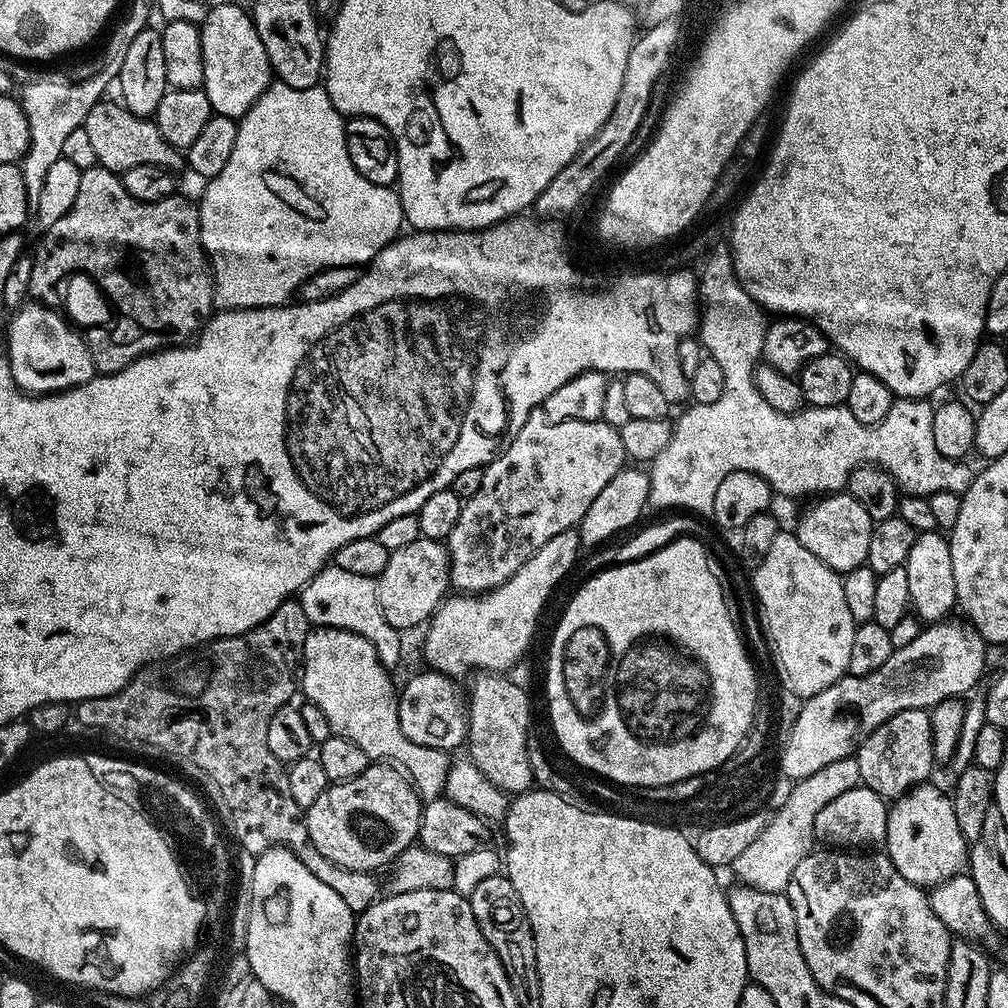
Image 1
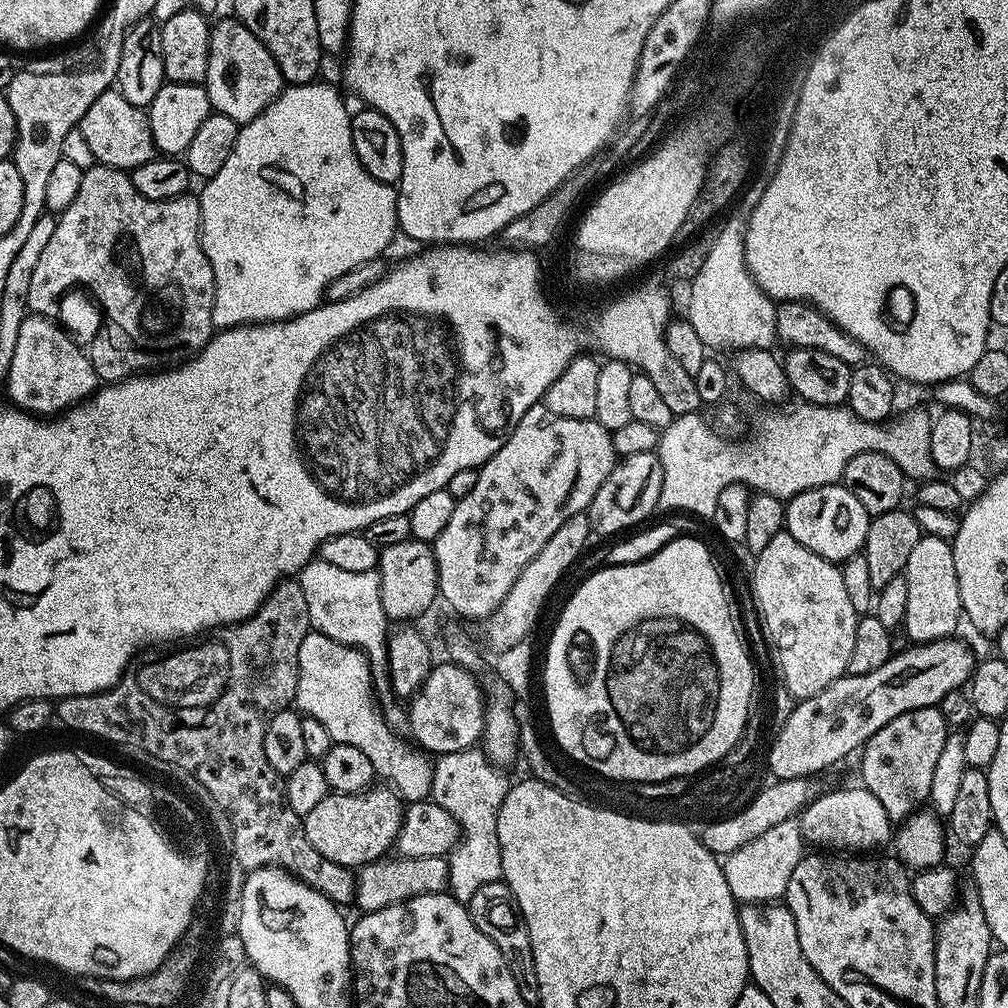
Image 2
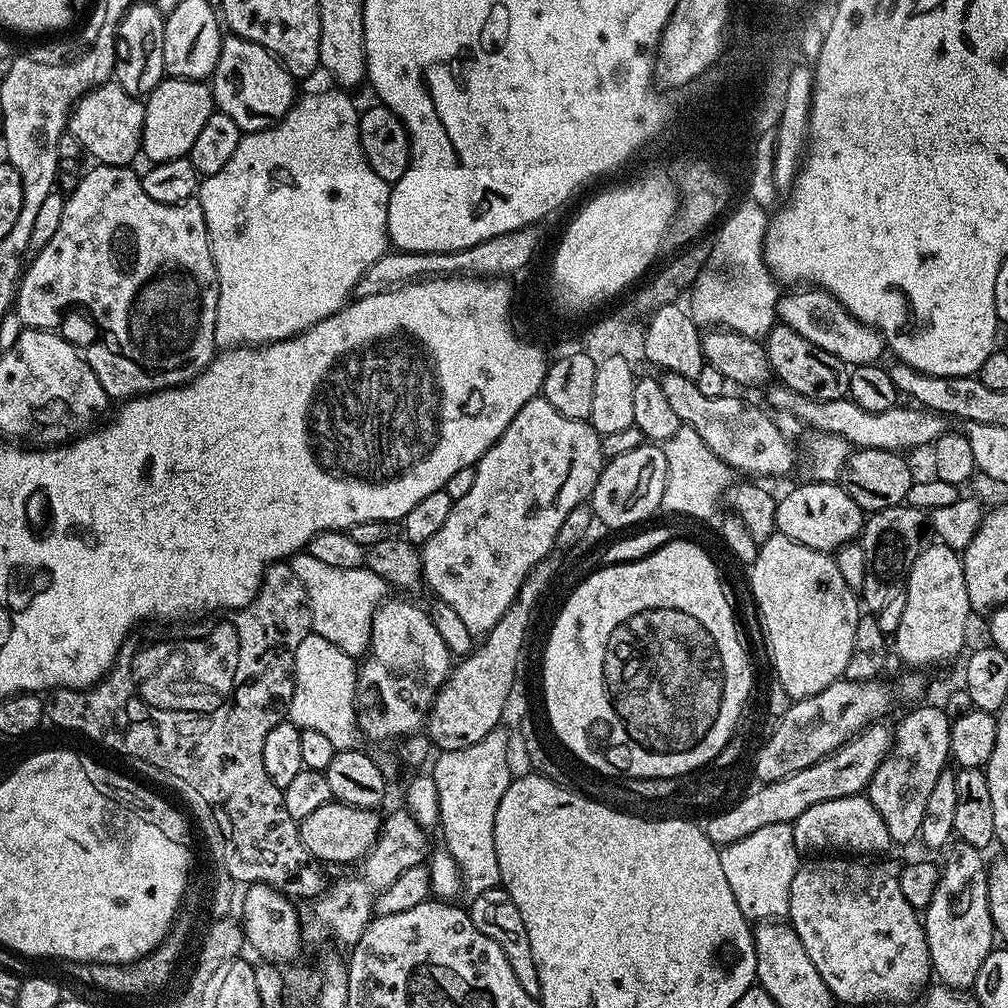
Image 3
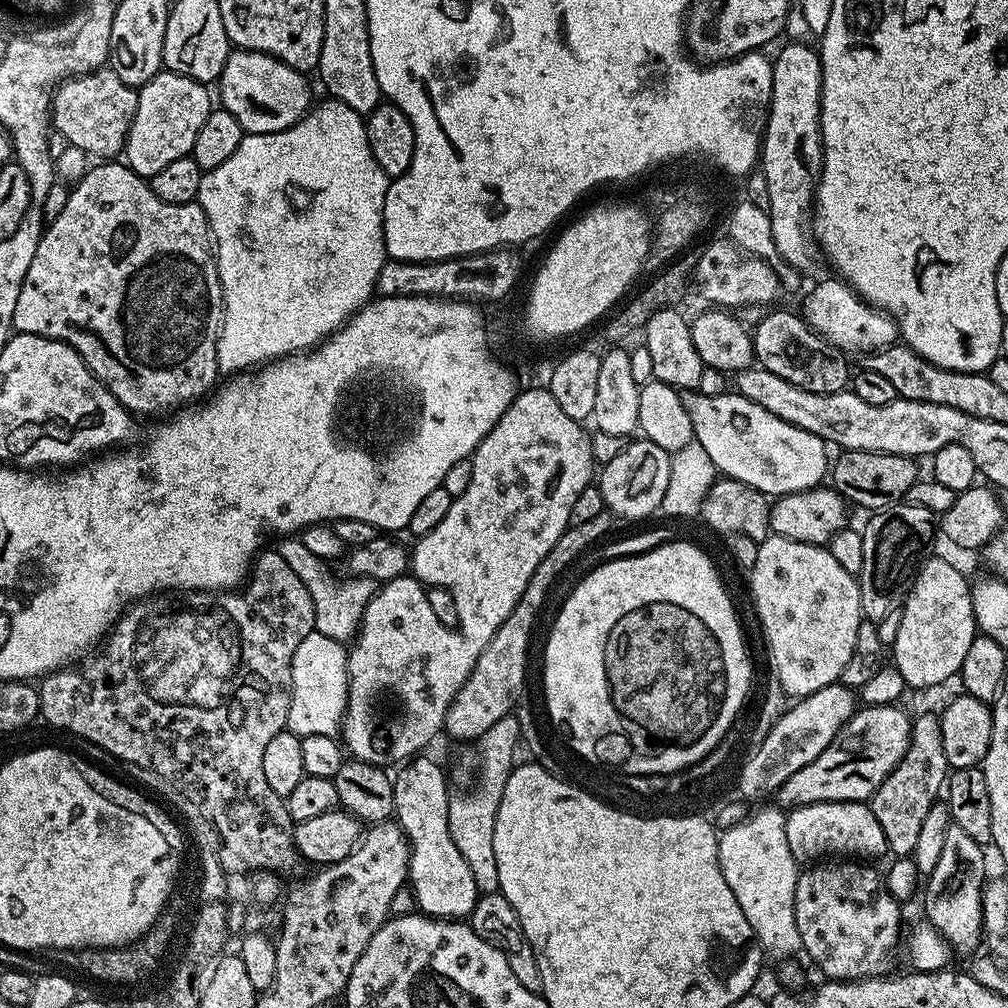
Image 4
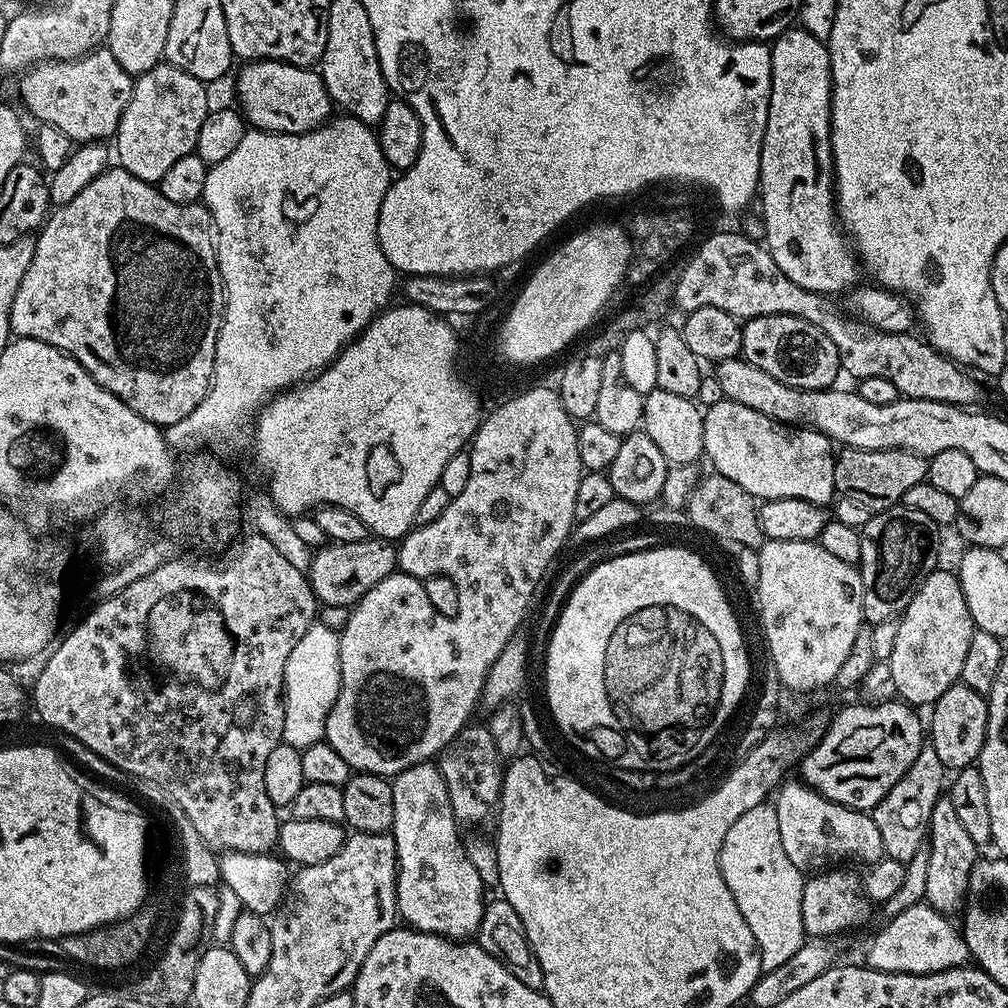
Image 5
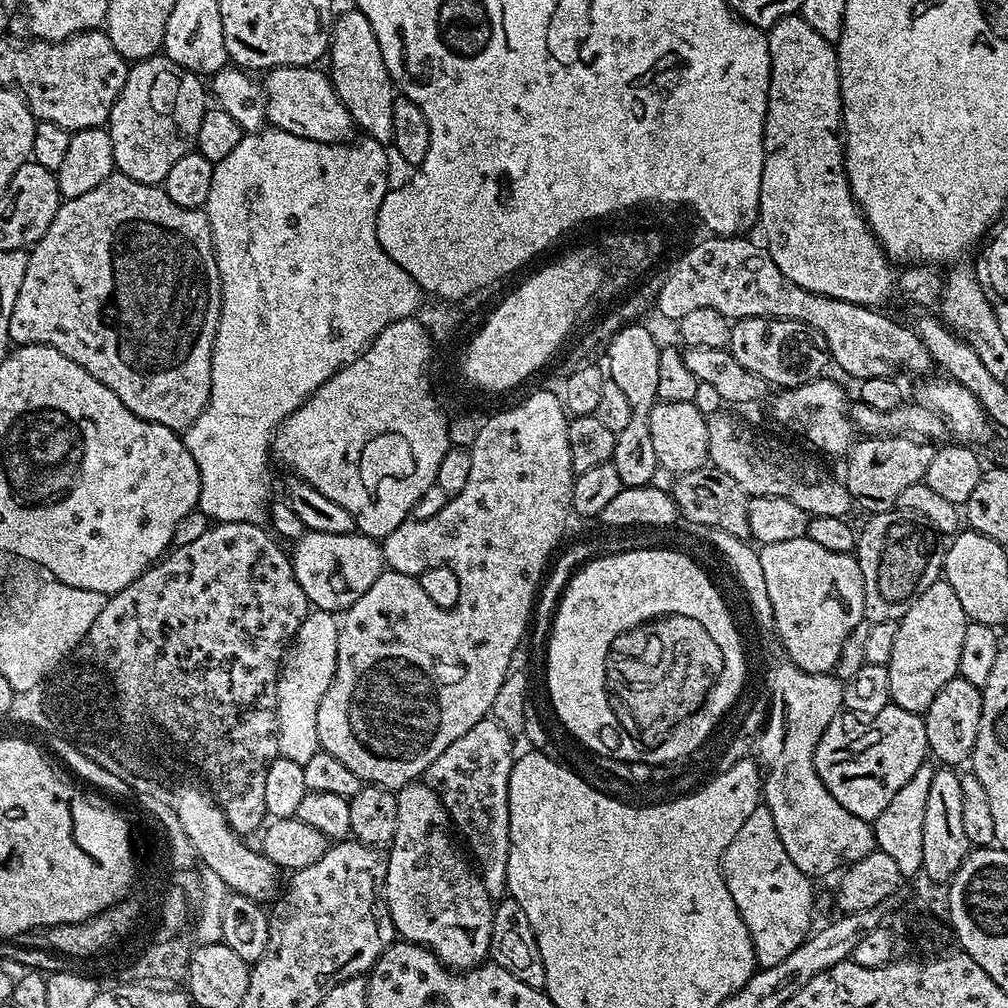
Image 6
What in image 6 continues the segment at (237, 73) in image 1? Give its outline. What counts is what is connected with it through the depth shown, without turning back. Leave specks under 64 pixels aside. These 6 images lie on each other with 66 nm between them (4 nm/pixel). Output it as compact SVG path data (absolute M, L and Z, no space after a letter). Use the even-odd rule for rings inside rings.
M319 67L306 68L273 68L262 80L264 91L264 115L267 123L274 128L281 128L290 134L298 134L298 138L310 138L314 142L326 142L327 144L339 144L347 141L351 132L354 132L352 116L342 106L342 98L334 90L329 73L319 72Z

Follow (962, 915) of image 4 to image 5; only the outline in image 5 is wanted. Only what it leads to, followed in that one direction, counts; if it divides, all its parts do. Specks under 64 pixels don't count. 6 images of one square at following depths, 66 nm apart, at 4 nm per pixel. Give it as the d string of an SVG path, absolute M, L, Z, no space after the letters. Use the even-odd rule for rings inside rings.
M940 799L934 806L934 814L928 823L926 847L930 854L930 863L926 874L926 894L924 900L937 911L952 914L963 905L968 895L968 879L978 859L978 845L966 834L954 811L953 803Z

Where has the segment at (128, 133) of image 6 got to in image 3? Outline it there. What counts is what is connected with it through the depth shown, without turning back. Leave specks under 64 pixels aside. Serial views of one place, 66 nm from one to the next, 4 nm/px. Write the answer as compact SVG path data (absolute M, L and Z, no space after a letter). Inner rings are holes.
M171 78L161 80L144 100L144 125L140 139L143 159L148 159L152 164L161 164L187 156L213 110L212 90L207 83Z

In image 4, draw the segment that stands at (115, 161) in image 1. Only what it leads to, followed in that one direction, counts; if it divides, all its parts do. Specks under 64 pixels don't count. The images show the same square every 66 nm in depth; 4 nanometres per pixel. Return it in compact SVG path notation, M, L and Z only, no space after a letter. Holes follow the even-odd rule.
M105 66L85 76L74 76L57 87L52 97L52 126L66 134L69 145L96 158L116 158L124 151L130 126L138 110L138 91L131 88L111 67Z

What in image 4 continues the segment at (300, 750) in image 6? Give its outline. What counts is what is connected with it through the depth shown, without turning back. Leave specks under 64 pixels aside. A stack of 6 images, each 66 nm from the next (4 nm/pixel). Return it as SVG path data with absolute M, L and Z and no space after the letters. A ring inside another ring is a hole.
M313 630L298 642L292 663L292 697L287 731L301 738L310 734L336 736L348 708L348 654L343 643Z

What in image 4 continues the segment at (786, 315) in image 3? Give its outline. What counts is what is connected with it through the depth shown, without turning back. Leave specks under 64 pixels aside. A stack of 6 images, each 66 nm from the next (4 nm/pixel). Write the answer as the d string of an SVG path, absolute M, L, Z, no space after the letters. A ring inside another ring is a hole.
M831 279L814 285L804 300L802 315L813 332L845 354L881 352L897 343L898 329L891 316L881 312L879 308L872 307L843 280Z

